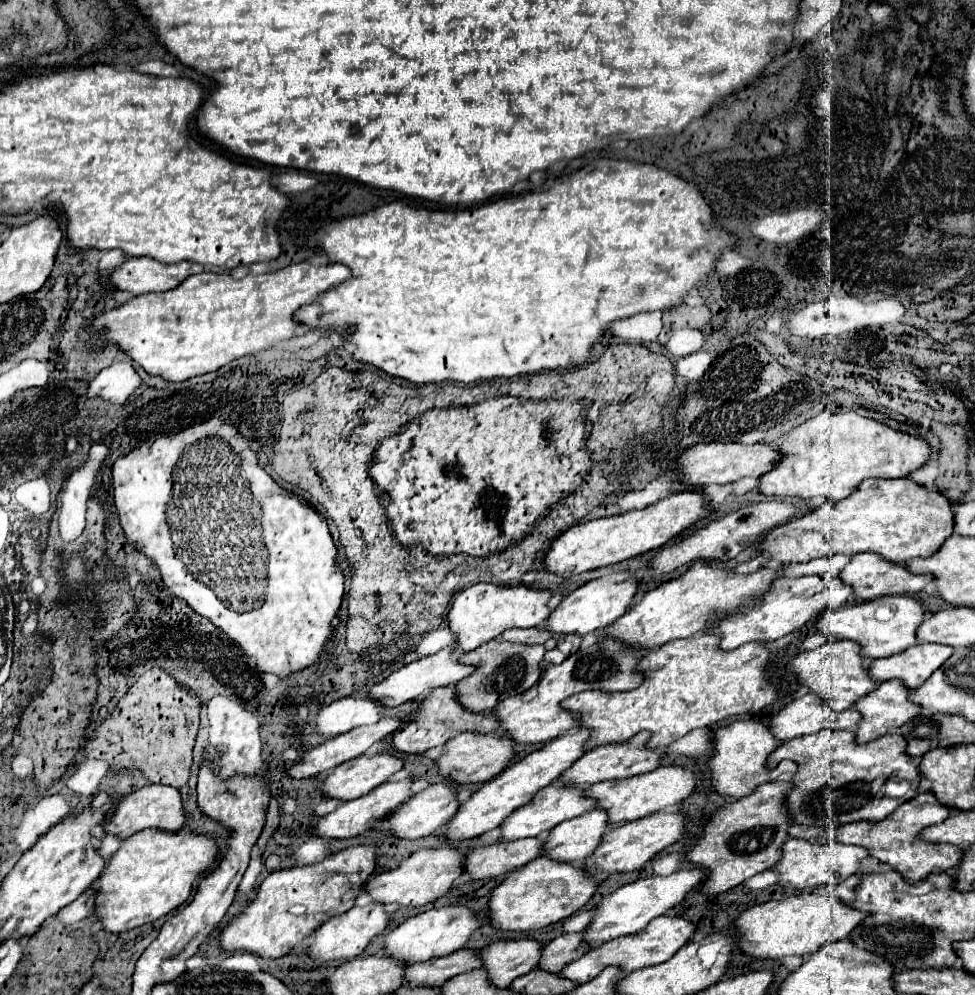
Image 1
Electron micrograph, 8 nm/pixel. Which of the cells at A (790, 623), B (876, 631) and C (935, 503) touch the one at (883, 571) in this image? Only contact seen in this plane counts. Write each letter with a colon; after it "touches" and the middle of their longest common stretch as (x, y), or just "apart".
A: touches (847, 584)
B: touches (885, 596)
C: touches (880, 556)

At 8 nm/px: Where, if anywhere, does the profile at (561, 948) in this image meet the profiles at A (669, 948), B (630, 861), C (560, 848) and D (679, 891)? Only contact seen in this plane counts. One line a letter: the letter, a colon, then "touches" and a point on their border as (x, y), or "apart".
A: touches (576, 959)
B: apart
C: apart
D: touches (585, 939)

